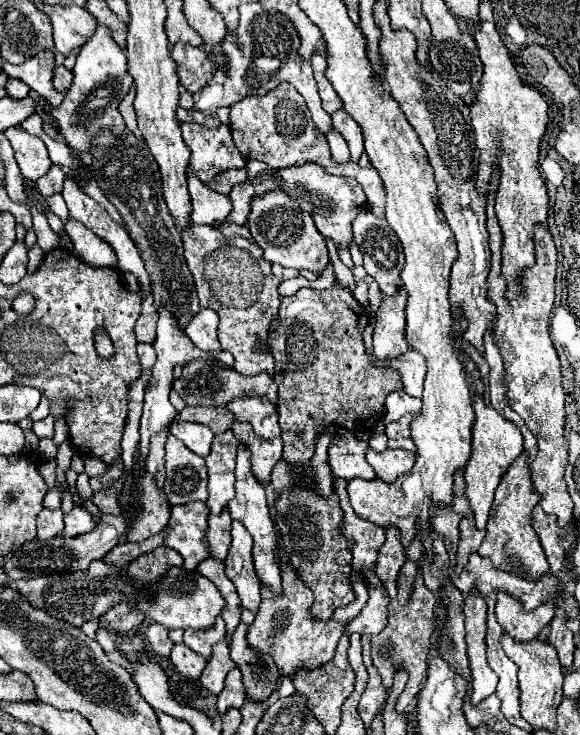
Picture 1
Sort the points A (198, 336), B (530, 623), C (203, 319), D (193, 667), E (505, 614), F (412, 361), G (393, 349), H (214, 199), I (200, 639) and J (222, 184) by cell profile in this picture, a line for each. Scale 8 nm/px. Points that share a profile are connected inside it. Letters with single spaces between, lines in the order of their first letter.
A C
B E
D
F
G
H
I
J

